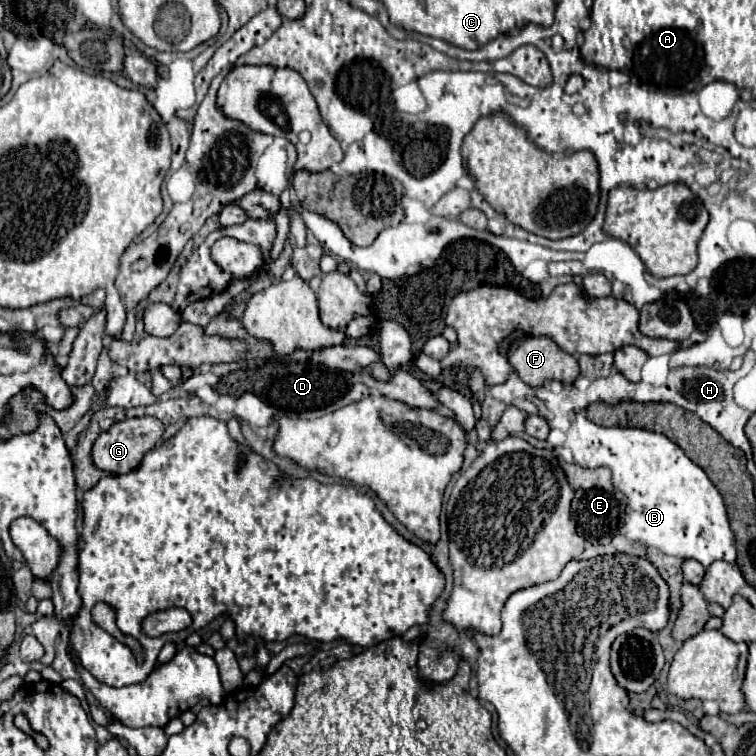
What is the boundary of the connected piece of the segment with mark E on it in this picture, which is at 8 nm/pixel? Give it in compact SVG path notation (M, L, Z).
M564 460L560 462L568 484L572 486L574 500L572 500L572 516L578 526L578 534L590 540L592 544L604 544L610 542L610 538L618 532L624 508L626 508L626 496L612 486L612 474L608 468L580 468L578 464L566 464Z

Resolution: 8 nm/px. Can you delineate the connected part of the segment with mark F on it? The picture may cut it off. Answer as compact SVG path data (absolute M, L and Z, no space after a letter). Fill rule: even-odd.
M522 338L508 350L508 362L528 386L542 386L544 380L572 384L580 370L572 354L562 352L550 338Z

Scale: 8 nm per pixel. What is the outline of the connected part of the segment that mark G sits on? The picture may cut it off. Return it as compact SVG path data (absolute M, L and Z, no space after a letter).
M154 416L126 418L122 422L112 424L106 432L102 432L96 438L96 442L92 446L92 462L98 470L110 472L110 474L128 474L160 442L162 434L164 434L164 424Z

